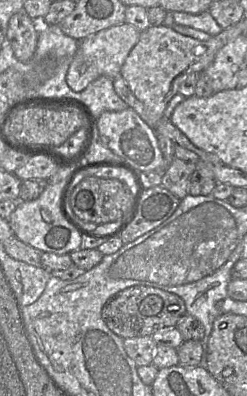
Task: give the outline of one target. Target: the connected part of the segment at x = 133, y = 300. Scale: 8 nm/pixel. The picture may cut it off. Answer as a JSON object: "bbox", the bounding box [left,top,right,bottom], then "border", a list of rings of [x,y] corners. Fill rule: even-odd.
{"bbox":[102,286,186,339],"border":[[[149,286],[128,287],[109,299],[102,308],[107,327],[122,339],[152,336],[157,331],[175,328],[186,314],[185,303],[179,296]]]}

